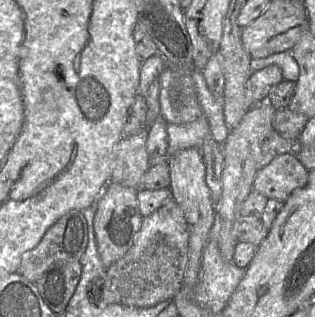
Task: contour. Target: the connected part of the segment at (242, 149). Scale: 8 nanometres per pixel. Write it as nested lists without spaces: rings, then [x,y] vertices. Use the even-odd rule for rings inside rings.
[[[267,101],[252,106],[243,116],[238,126],[232,129],[223,144],[224,168],[222,171],[221,195],[216,203],[216,213],[220,220],[218,248],[225,261],[233,260],[235,246],[238,243],[238,223],[240,207],[252,186],[256,173],[269,164],[273,158],[284,153],[292,153],[292,147],[298,140],[288,140],[280,136],[273,127],[275,108]]]

